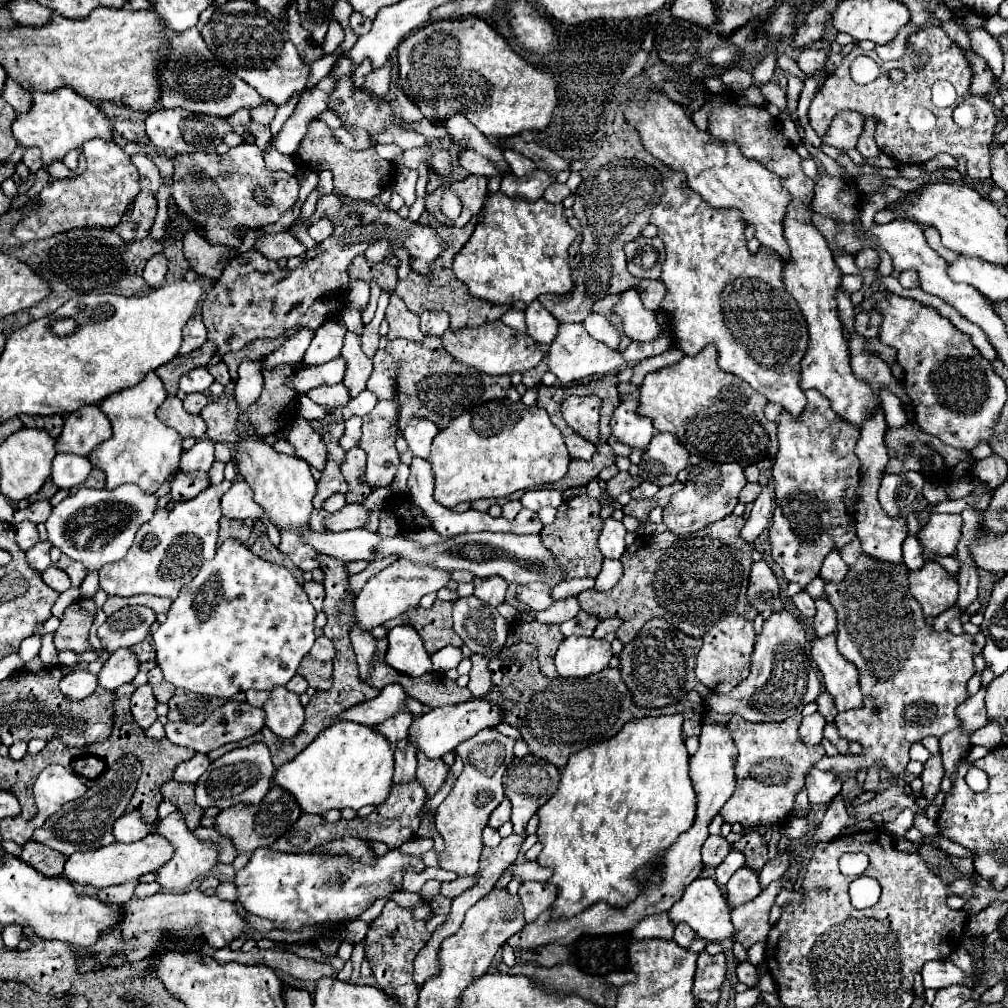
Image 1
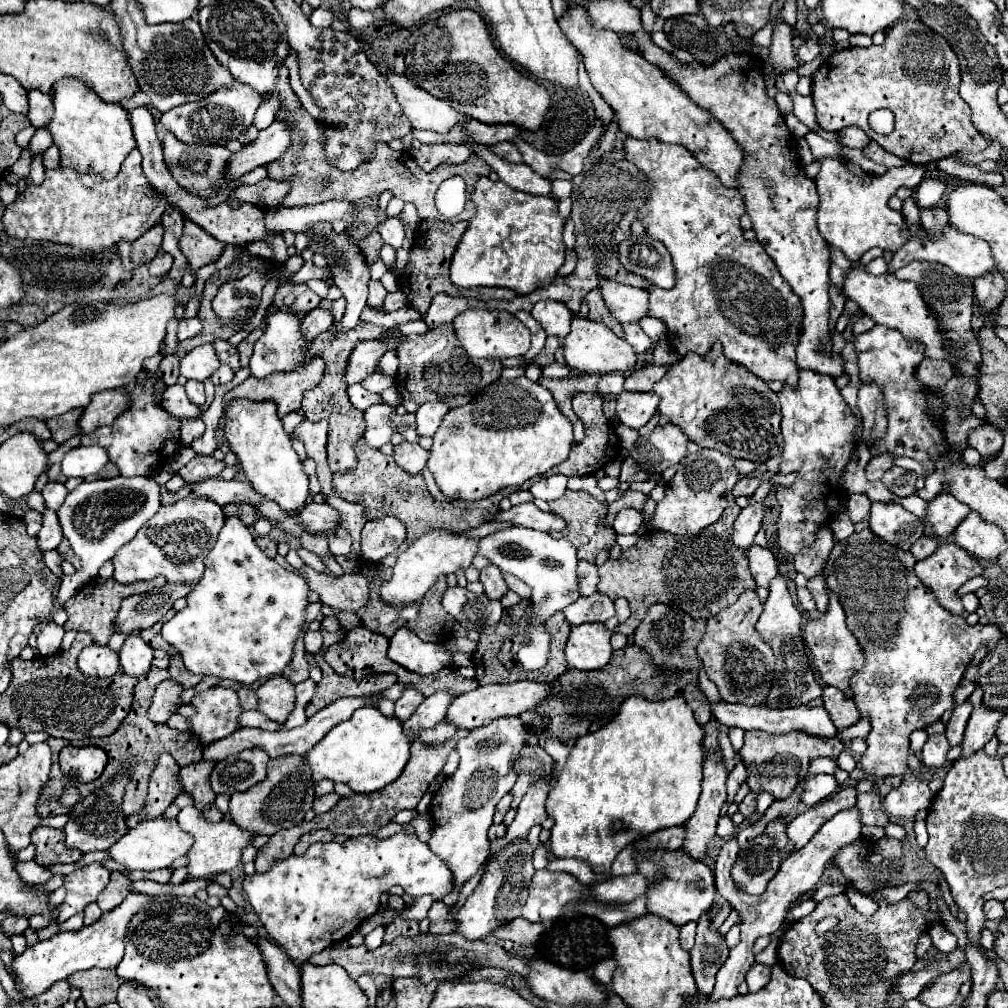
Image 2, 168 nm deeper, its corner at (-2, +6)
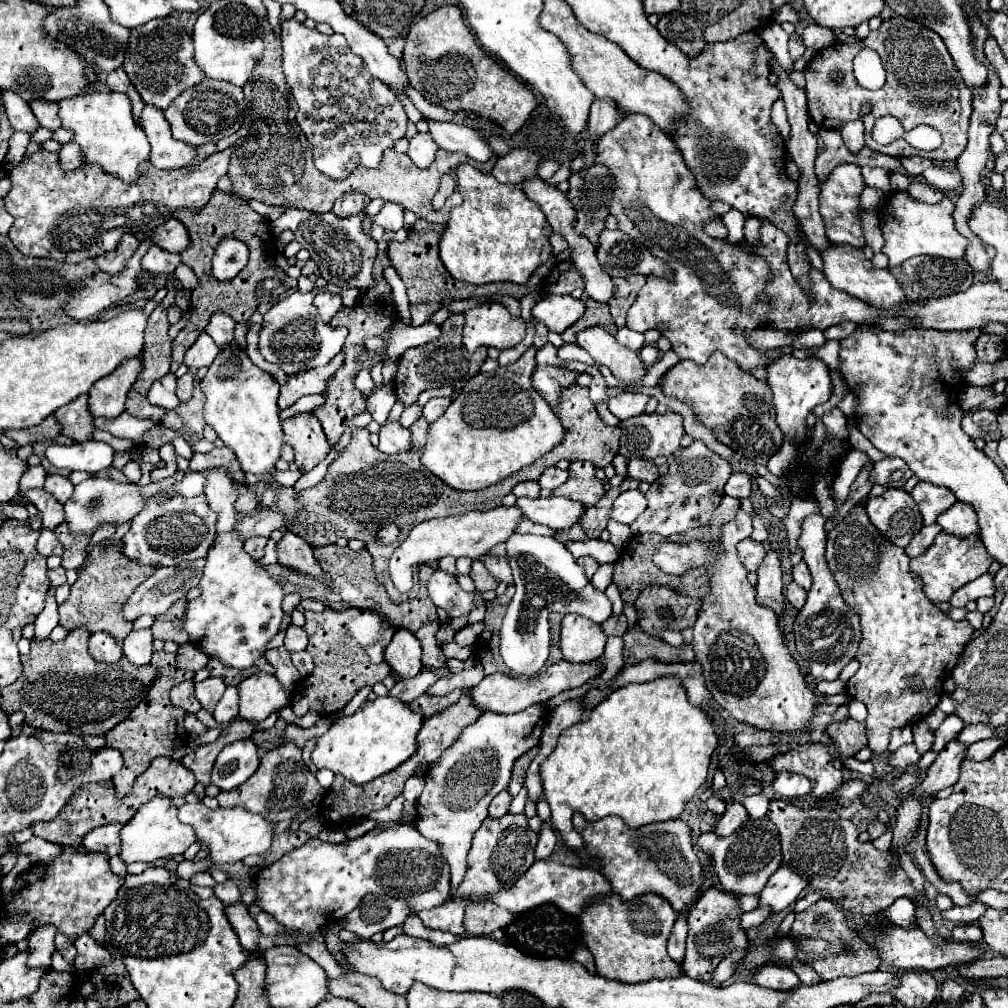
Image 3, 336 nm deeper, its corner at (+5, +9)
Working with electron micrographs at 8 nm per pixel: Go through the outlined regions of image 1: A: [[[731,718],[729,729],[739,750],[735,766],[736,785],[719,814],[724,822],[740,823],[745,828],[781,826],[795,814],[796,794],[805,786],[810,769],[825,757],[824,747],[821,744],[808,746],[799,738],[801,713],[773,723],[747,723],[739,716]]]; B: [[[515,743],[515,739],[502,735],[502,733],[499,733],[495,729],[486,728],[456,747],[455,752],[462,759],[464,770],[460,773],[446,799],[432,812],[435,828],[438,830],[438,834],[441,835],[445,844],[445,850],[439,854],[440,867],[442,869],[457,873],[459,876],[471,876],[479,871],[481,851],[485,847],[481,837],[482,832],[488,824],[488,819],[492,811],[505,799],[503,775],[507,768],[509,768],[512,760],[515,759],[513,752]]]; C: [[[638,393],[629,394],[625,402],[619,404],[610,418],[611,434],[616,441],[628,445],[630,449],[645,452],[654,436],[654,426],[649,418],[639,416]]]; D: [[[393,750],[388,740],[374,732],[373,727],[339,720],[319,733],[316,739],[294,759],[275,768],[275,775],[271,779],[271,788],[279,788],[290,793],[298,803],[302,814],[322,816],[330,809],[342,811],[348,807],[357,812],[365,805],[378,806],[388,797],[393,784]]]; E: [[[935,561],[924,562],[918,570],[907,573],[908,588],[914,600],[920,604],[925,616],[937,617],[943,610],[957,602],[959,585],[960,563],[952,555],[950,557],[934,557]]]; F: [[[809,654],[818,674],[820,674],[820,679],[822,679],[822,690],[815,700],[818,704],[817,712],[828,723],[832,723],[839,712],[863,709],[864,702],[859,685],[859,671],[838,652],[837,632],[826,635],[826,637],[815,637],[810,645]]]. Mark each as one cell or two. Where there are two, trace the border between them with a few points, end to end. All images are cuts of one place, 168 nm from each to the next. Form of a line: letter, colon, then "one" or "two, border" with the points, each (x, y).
A: one
B: one
C: one
D: one
E: two, border (934, 561), (938, 562), (956, 580)
F: two, border (822, 689), (831, 696), (835, 708), (839, 711)

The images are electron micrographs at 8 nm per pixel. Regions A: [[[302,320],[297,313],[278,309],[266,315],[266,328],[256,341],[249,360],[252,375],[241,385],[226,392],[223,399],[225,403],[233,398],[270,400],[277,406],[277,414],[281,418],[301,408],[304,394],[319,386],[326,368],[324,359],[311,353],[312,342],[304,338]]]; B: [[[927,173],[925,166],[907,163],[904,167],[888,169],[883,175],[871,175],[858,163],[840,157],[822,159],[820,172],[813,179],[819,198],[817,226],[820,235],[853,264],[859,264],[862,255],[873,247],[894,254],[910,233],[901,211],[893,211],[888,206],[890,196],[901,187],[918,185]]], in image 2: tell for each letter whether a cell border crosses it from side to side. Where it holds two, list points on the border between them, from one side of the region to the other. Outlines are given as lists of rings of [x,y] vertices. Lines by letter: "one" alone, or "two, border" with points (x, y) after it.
A: two, border (318, 357), (307, 365), (300, 365), (292, 370), (278, 370), (261, 378), (251, 376)
B: one

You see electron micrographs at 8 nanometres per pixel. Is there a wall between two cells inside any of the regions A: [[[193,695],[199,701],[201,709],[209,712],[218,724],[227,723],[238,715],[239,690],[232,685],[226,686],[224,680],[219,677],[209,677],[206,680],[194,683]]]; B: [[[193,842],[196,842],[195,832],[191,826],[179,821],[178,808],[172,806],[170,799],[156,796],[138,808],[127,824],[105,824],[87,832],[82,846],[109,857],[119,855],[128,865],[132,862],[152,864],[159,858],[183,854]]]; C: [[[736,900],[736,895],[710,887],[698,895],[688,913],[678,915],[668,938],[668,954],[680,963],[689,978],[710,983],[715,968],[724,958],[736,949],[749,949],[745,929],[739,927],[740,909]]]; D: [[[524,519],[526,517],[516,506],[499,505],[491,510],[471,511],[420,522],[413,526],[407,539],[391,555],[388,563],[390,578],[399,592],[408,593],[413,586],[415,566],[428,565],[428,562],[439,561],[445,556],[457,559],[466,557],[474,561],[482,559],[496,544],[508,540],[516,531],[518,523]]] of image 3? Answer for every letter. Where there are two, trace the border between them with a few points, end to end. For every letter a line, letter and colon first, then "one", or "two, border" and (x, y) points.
A: two, border (226, 686), (214, 706), (212, 714)
B: two, border (122, 825), (119, 830), (119, 854)
C: two, border (685, 914), (687, 935), (684, 954), (680, 962)
D: one

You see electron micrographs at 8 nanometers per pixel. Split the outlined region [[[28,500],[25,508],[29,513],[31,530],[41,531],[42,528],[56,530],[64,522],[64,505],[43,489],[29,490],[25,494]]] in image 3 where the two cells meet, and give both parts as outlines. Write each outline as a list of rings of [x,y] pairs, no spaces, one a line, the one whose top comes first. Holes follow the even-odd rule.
[[[43,489],[29,490],[25,499],[40,513],[41,529],[56,530],[64,522],[64,505]]]
[[[31,502],[26,503],[25,508],[27,510],[27,513],[29,513],[29,526],[31,527],[31,530],[35,531],[41,531],[41,518],[40,513],[37,511],[37,508],[34,504],[31,504]]]

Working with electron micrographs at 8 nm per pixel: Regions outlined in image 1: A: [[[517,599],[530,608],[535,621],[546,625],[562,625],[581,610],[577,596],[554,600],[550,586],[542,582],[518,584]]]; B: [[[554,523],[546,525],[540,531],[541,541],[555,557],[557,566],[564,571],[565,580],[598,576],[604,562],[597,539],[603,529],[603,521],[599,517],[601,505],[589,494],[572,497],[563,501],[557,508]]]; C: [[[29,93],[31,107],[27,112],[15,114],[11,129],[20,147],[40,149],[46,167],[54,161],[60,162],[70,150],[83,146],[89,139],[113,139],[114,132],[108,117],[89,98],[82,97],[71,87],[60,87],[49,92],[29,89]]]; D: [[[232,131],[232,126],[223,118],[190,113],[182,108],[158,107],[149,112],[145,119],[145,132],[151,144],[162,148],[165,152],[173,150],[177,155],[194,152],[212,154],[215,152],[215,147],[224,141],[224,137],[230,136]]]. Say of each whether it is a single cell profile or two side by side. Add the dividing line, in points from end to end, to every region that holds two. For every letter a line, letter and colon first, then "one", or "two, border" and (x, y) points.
A: two, border (555, 600), (544, 610), (530, 610)
B: one
C: one
D: one

